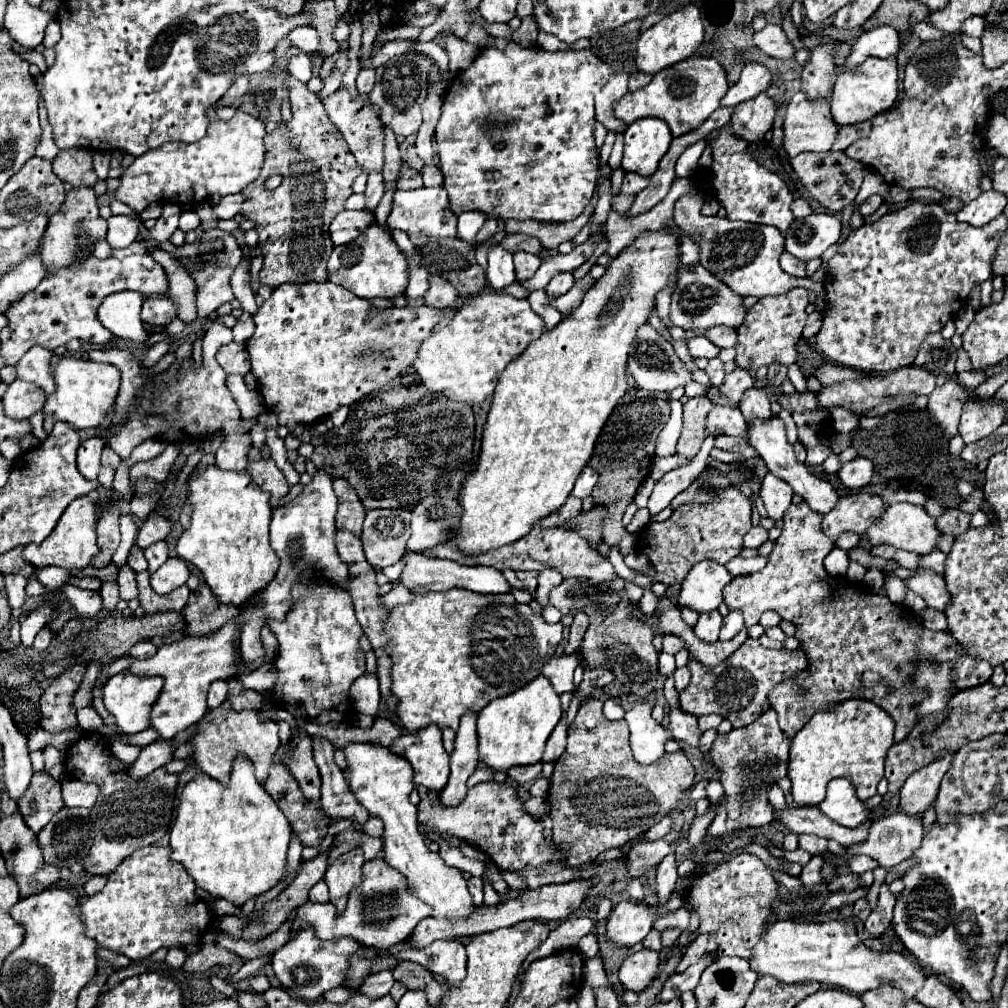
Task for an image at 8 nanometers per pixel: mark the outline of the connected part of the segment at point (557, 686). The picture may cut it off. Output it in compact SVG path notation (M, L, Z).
M578 652L554 656L554 658L550 658L550 662L546 662L546 666L542 668L542 674L548 676L548 680L552 682L554 690L556 690L558 694L572 692L572 690L574 690L572 674L574 674L574 670L576 670L578 664L580 664Z

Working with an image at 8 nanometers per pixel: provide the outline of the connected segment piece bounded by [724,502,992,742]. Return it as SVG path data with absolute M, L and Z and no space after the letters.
M800 502L792 504L782 520L782 534L774 542L764 570L736 576L724 588L724 602L730 610L744 614L746 626L758 624L760 614L768 608L796 626L794 636L808 658L808 668L776 684L768 694L770 706L778 714L780 728L790 738L816 710L832 708L850 698L866 698L894 718L896 742L902 742L910 734L910 726L914 726L910 702L918 698L918 690L910 690L910 682L906 682L906 678L910 678L910 666L906 666L906 662L910 662L914 654L930 654L930 658L938 658L938 662L950 662L954 670L958 670L958 690L974 688L990 680L992 666L968 654L958 656L962 646L952 634L926 630L916 614L910 614L910 610L898 604L894 607L888 596L872 594L858 584L850 584L846 578L830 576L822 562L834 548L834 542L820 526L822 514L810 510L806 502Z

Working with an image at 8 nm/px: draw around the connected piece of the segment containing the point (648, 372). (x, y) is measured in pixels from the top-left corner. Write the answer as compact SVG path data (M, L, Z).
M644 324L638 330L634 346L630 348L630 354L628 354L628 370L634 376L636 384L644 390L650 390L650 392L670 392L674 388L680 388L680 386L686 386L690 382L694 382L692 372L676 356L672 344L666 342L650 324Z

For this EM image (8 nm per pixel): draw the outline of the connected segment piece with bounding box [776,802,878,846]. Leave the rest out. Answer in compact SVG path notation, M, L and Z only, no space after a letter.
M790 802L786 810L780 816L776 816L776 820L788 826L794 834L816 834L826 840L836 840L842 846L848 846L848 844L864 842L868 836L868 830L878 818L870 818L856 828L844 828L844 826L838 826L836 822L830 822L830 818L826 818L824 814L818 814L816 806L798 808Z

